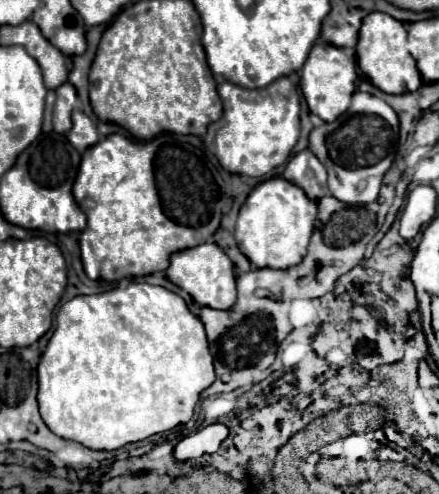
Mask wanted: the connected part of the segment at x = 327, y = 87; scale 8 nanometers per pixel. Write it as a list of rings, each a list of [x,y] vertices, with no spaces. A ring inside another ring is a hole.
[[[318,41],[304,67],[302,67],[302,75],[300,75],[300,89],[304,93],[304,99],[310,107],[310,111],[314,115],[318,115],[322,121],[334,121],[340,113],[344,113],[344,109],[348,109],[350,105],[350,97],[356,89],[356,62],[352,59],[348,59],[342,51],[344,49],[350,49],[347,47],[334,47],[326,41]]]

